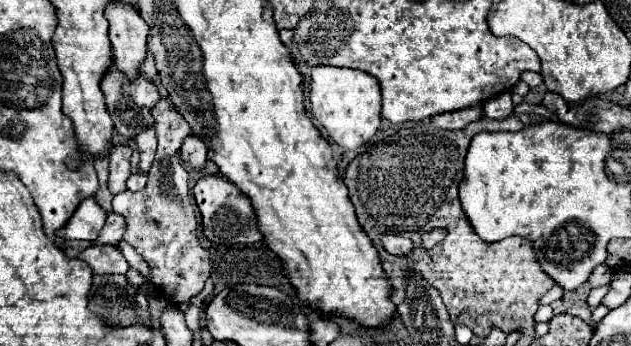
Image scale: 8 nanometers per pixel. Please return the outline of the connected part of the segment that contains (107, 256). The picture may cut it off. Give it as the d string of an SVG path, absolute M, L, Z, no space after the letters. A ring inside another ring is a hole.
M89 246L87 250L79 252L77 258L87 262L95 274L125 274L129 270L129 262L121 254L121 250L113 246L109 248Z

